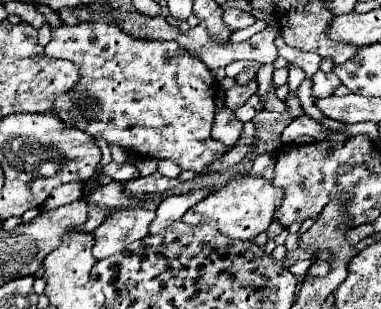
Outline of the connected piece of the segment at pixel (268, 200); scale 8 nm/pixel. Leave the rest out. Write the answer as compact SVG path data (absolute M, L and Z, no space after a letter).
M248 174L230 180L220 190L212 192L206 200L198 202L184 214L184 222L190 226L198 226L202 222L212 224L220 234L228 238L240 238L240 240L254 240L260 232L268 230L270 222L274 220L276 210L282 204L282 190L272 186L270 180L264 178L252 178Z

